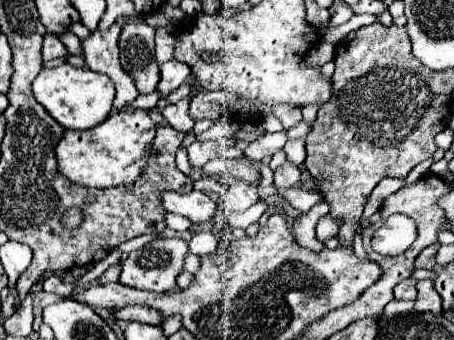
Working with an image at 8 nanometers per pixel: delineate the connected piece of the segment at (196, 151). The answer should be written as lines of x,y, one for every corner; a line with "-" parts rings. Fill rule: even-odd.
212,140
197,141
189,147
189,163
191,167
203,167
205,161
217,157
217,143

